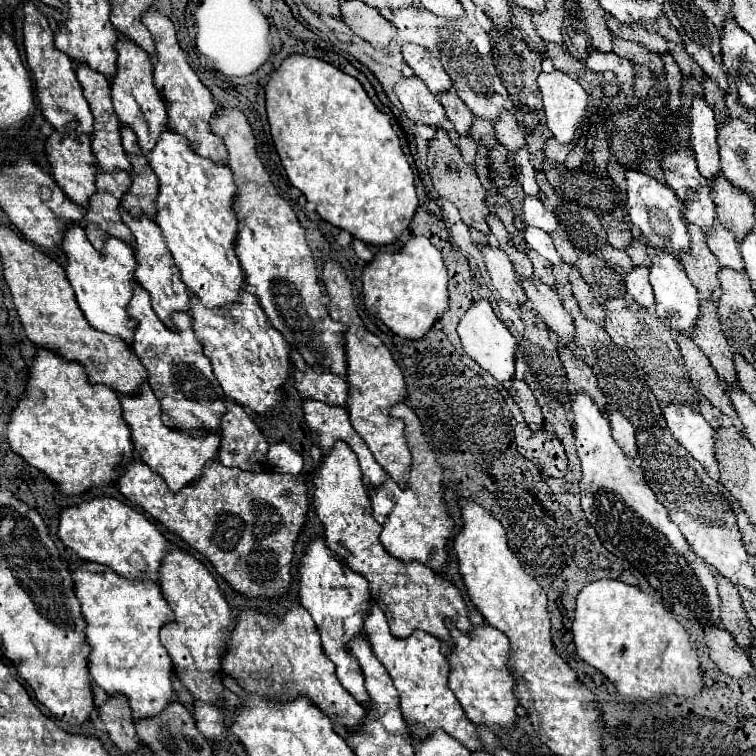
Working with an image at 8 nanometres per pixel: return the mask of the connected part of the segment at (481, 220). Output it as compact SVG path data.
M438 130L436 136L430 140L430 146L428 146L428 170L430 170L430 176L432 176L436 192L442 198L450 200L458 208L458 212L460 212L462 220L466 222L466 226L488 236L490 234L490 228L488 228L490 208L488 208L486 198L484 198L486 190L480 184L480 178L478 178L476 170L464 162L462 154L450 142L450 138L448 138L448 134L444 130Z

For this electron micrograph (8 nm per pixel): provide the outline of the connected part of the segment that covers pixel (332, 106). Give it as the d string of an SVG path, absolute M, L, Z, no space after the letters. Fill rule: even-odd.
M290 54L272 72L264 92L270 134L290 184L318 206L316 212L326 222L348 230L366 244L392 244L408 228L418 206L414 174L390 118L372 104L362 84L324 60Z

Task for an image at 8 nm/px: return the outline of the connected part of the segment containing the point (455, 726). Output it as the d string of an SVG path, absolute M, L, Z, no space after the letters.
M374 602L370 604L370 608L366 612L364 632L372 646L372 652L386 666L386 670L398 690L400 710L402 710L404 720L410 726L426 728L426 730L414 730L414 736L428 736L428 732L442 728L444 732L454 736L458 742L466 744L468 750L472 750L472 752L480 750L476 730L472 728L474 724L466 718L458 698L448 688L448 662L446 662L446 656L442 654L440 640L424 630L416 630L408 638L392 636L384 612Z

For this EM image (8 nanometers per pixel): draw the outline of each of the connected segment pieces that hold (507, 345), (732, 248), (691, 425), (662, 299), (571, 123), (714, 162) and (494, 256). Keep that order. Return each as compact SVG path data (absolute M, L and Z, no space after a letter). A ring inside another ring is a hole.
M488 298L474 300L468 306L468 310L464 312L464 316L458 322L458 336L462 340L464 352L472 360L476 360L484 370L488 370L496 380L500 380L500 382L512 380L512 376L514 376L514 348L516 348L516 340L506 330L506 326L494 316Z
M714 224L712 234L706 236L710 252L716 256L722 268L732 268L736 272L744 272L744 260L740 256L740 248L732 232L728 232L722 224Z
M668 404L664 406L664 418L668 420L668 428L672 428L672 436L680 440L694 460L698 460L708 472L718 468L714 456L714 428L702 418L698 408L688 408L686 404Z
M656 252L650 266L650 284L656 296L654 312L662 322L668 322L672 310L680 316L680 308L686 312L686 306L688 310L698 310L700 318L700 298L696 286L688 280L684 266L670 252Z
M554 70L550 74L542 72L538 76L538 88L540 88L540 94L542 94L542 100L544 100L544 112L546 112L546 124L550 128L550 132L554 134L554 138L562 144L568 144L574 140L576 136L576 130L584 118L584 112L586 112L586 106L588 106L588 94L586 90L572 78L568 78L564 72L560 70Z
M694 100L690 108L690 138L692 152L701 175L708 180L720 176L720 156L716 148L716 120L714 112L704 100Z
M480 244L480 252L484 254L488 274L498 294L516 310L520 308L520 304L526 304L528 296L524 296L524 290L520 288L520 282L518 282L518 274L514 270L514 264L510 264L508 256L498 248L482 246L482 244Z

